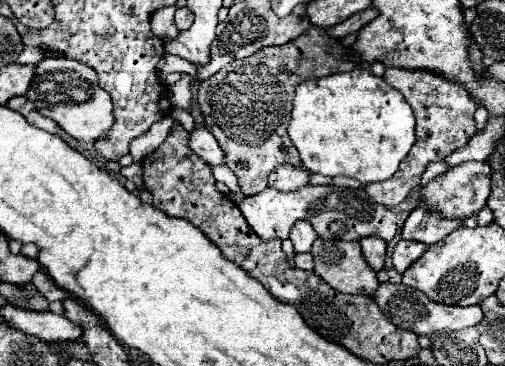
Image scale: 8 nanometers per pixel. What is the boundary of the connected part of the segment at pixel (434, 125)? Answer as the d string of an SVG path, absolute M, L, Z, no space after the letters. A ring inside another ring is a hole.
M386 67L384 79L404 95L404 99L408 101L408 105L412 107L414 117L416 117L416 143L412 145L410 153L400 163L400 169L388 181L380 181L380 183L372 183L372 185L364 187L366 193L376 203L394 207L394 205L402 203L414 187L418 187L420 175L424 173L424 169L430 161L442 161L446 155L450 155L454 149L466 145L470 141L470 137L474 137L476 103L474 103L472 95L464 89L464 85L448 81L446 77L442 77L434 71Z

